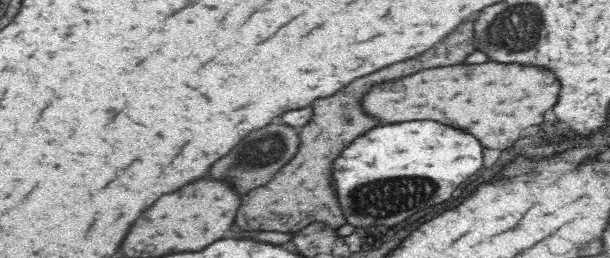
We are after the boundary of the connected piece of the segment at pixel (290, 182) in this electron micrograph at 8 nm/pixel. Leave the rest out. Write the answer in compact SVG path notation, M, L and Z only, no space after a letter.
M478 20L464 22L450 34L450 38L444 38L438 42L438 46L426 50L426 54L420 54L418 58L410 58L406 62L398 62L394 66L386 66L386 70L378 70L366 78L360 78L352 86L348 86L344 92L338 92L330 98L322 98L312 104L314 118L306 124L302 130L302 146L300 152L283 166L265 185L246 192L242 198L242 206L238 210L238 216L250 216L250 218L236 218L236 224L244 230L264 230L264 232L297 233L314 221L324 222L337 229L346 224L346 213L340 203L338 192L334 188L334 162L340 158L340 154L362 134L368 130L380 126L380 120L376 116L370 116L364 110L364 96L382 82L394 82L406 76L412 76L420 70L438 68L438 66L456 66L466 62L466 58L476 52L476 26Z

